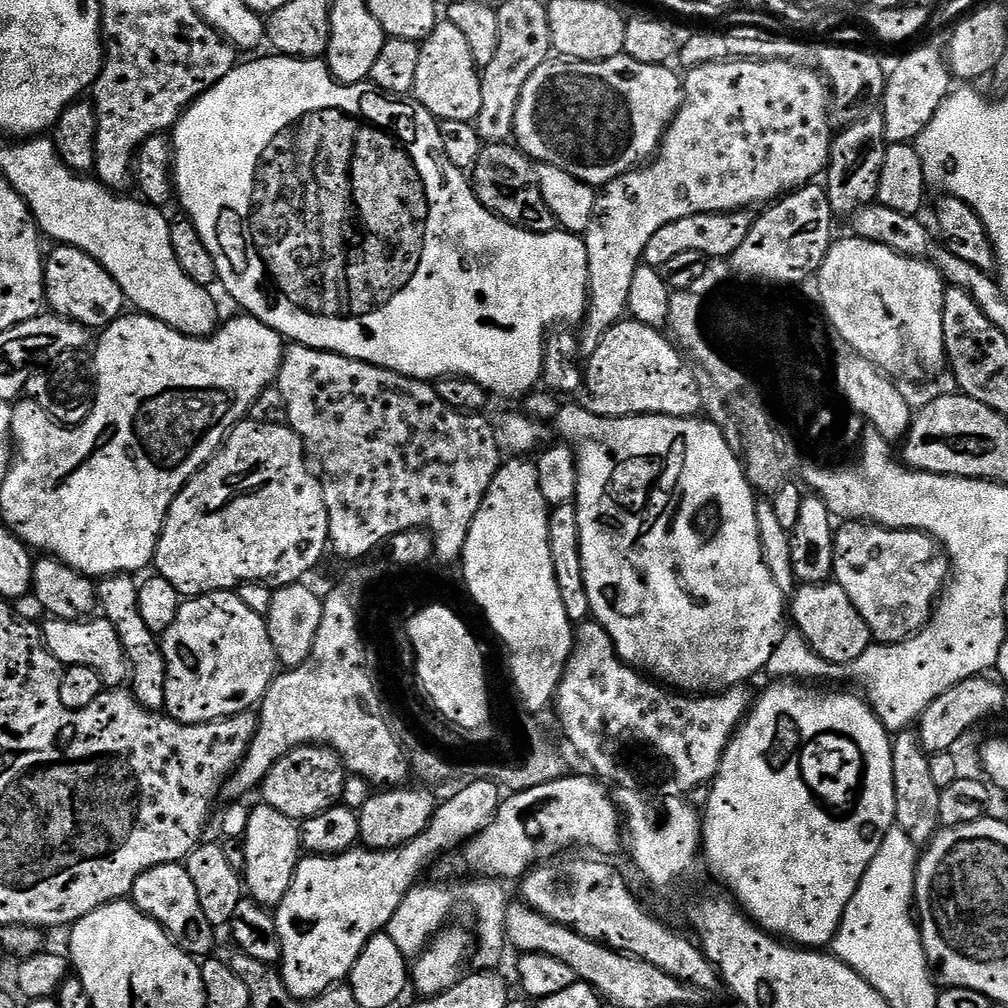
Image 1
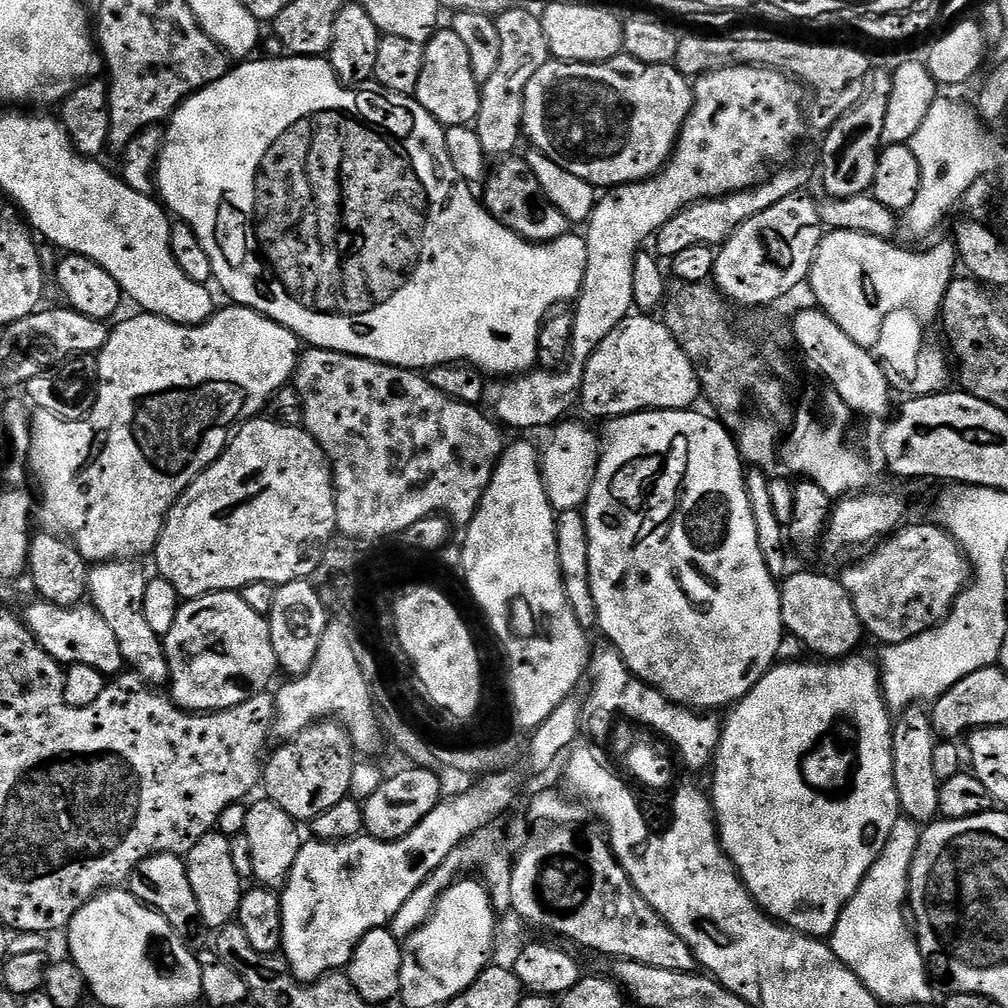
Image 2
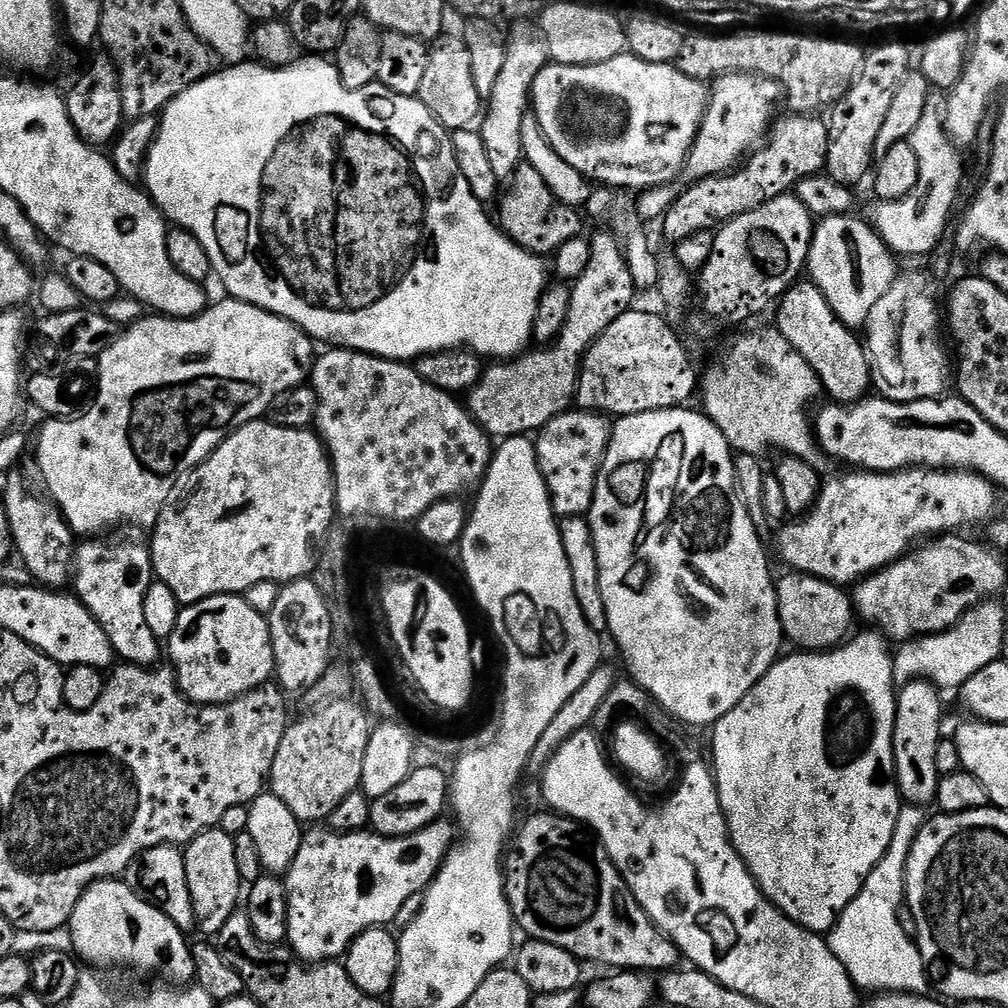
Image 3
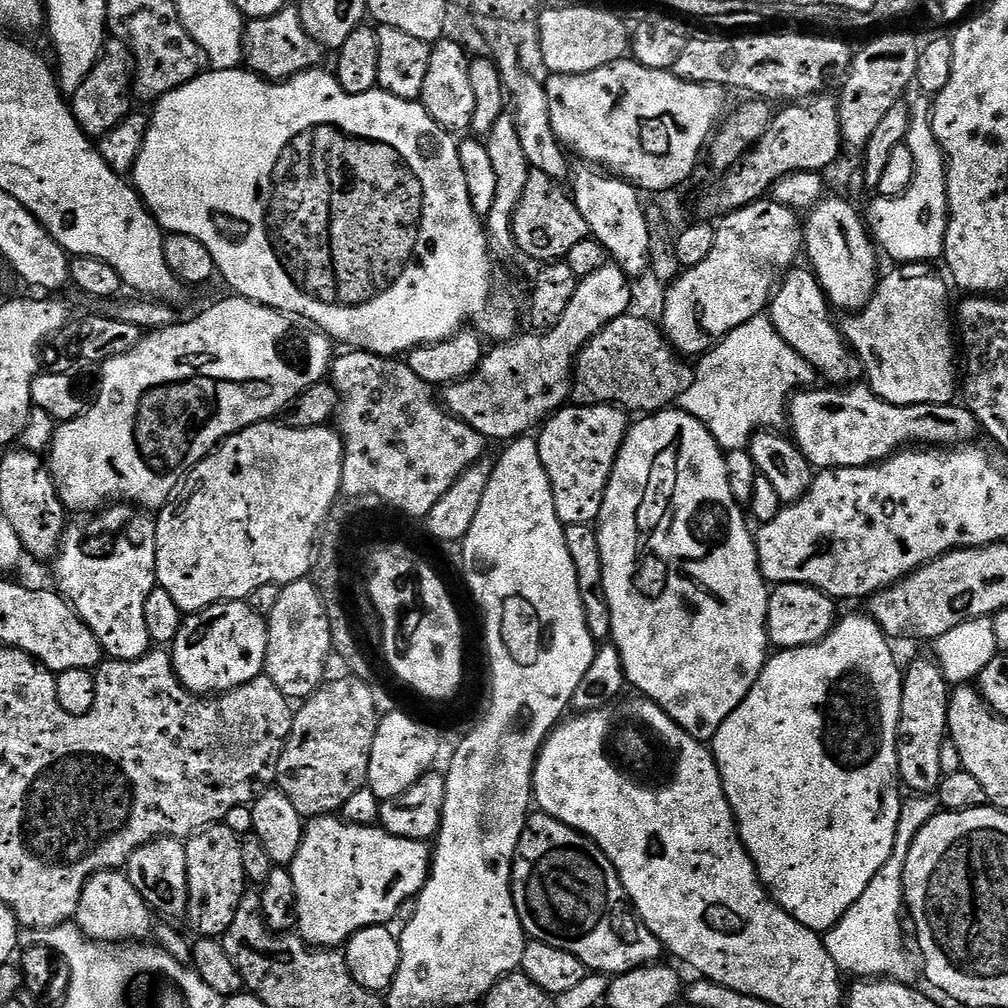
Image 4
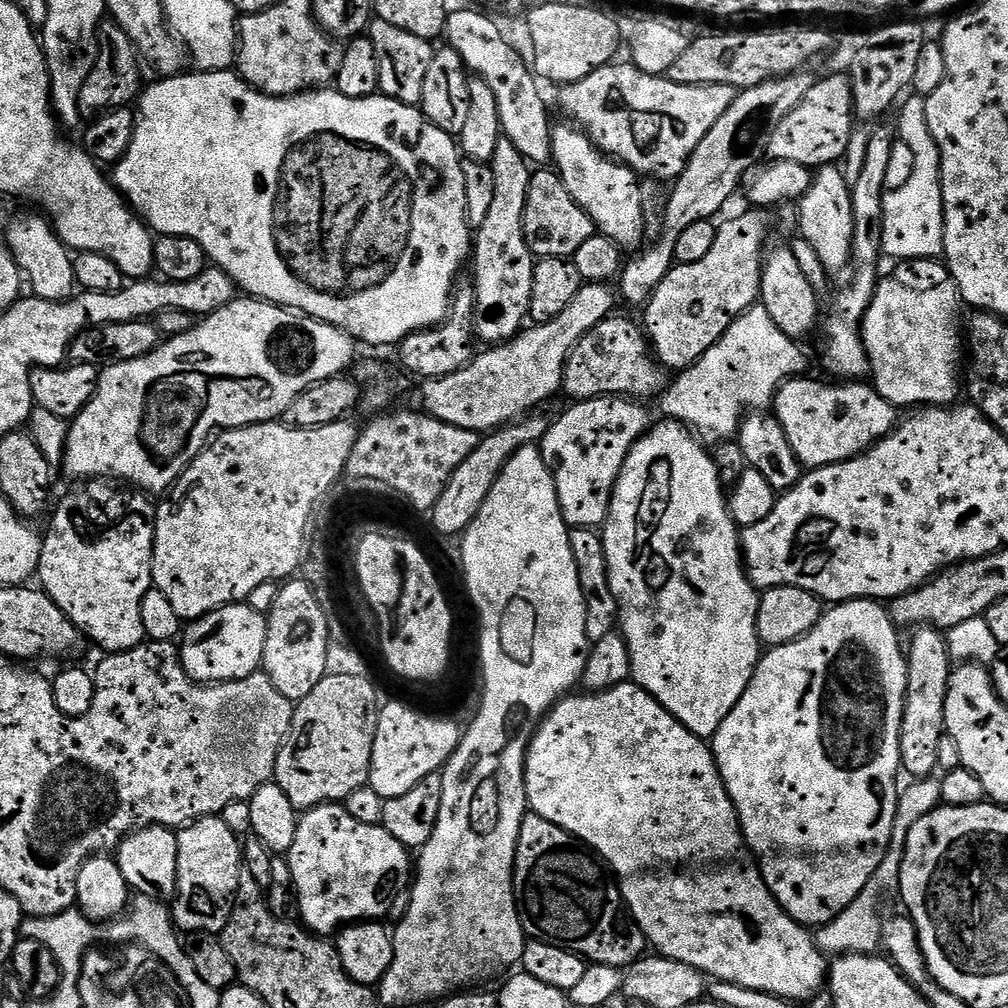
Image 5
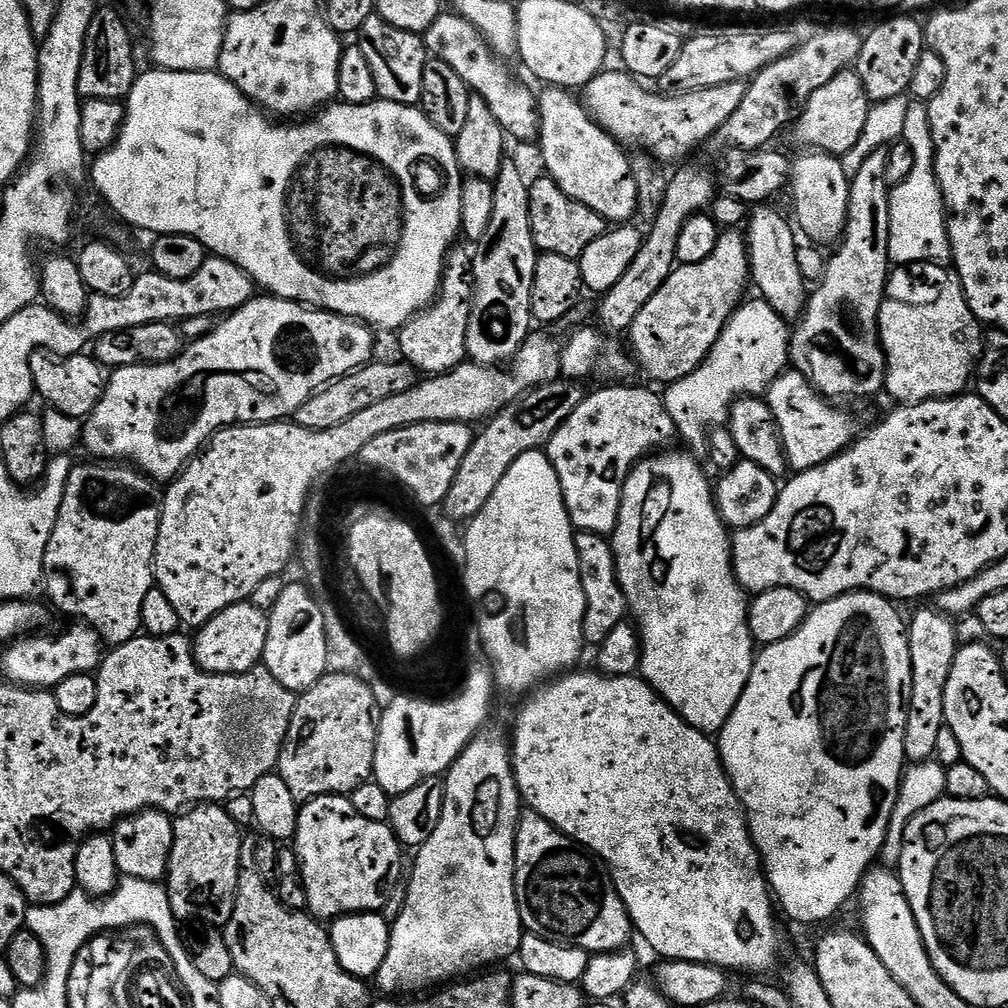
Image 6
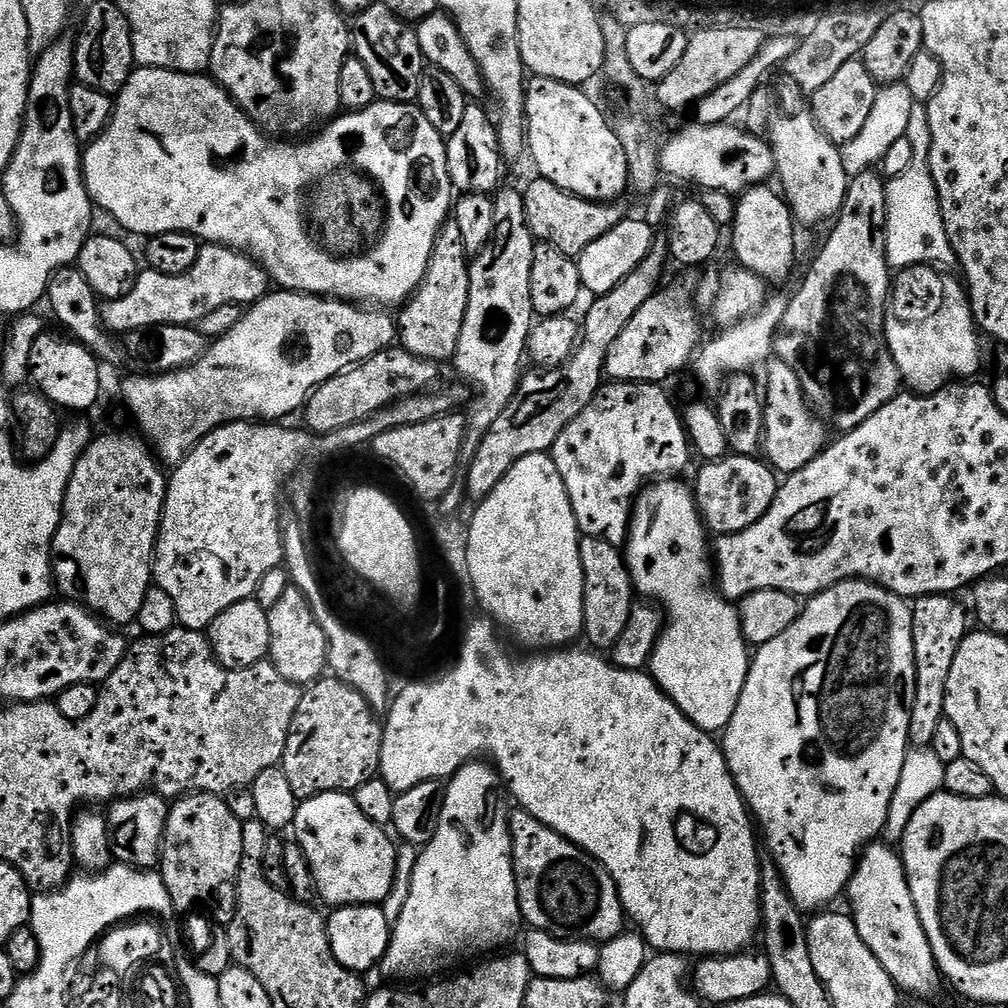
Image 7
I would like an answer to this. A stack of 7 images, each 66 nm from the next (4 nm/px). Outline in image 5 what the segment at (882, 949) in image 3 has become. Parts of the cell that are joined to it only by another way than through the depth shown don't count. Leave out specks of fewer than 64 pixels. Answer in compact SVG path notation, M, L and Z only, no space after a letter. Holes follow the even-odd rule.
M913 779L911 783L912 785L909 788L905 787L901 791L900 801L894 814L894 830L890 834L890 846L886 850L878 870L872 875L870 882L862 890L862 894L858 894L858 898L854 898L854 902L850 902L850 906L846 906L846 910L842 910L842 914L838 914L838 918L834 918L828 924L823 925L815 933L814 939L820 947L820 951L829 957L872 954L881 947L884 938L884 920L882 915L880 916L880 895L887 888L895 889L900 883L900 871L904 861L906 842L910 830L914 830L914 822L926 818L926 814L930 814L936 808L941 807L942 804L939 779Z

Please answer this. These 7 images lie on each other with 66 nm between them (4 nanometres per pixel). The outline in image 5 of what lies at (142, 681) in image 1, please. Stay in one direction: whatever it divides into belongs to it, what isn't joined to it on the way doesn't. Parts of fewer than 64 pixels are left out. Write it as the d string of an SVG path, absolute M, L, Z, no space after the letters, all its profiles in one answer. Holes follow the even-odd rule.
M94 478L55 505L52 525L40 545L39 587L105 653L125 652L145 643L142 598L153 588L155 503L147 493Z

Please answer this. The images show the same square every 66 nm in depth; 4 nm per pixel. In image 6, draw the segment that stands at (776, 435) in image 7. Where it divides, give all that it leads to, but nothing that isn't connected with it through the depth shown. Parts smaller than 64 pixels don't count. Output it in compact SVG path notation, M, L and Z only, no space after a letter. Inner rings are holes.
M785 370L781 373L769 385L766 399L776 419L780 441L784 443L788 467L793 473L805 472L814 466L825 464L857 439L855 418L850 413L843 412L840 409L843 407L825 400L801 372Z

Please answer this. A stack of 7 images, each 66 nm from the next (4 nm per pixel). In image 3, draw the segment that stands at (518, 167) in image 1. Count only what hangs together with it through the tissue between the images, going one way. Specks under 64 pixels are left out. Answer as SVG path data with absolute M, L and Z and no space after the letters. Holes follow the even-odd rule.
M526 162L521 163L507 188L508 193L505 196L503 193L498 200L498 205L500 204L498 224L504 235L510 236L519 248L524 248L541 258L547 258L548 255L551 257L559 252L563 244L581 235L581 213L556 200L546 182L542 182L538 170L534 170L534 166Z

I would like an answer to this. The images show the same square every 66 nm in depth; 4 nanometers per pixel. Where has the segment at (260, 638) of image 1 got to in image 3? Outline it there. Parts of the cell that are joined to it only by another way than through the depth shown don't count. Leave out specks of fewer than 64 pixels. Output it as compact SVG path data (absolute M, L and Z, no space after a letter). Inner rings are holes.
M229 594L226 596L212 596L209 600L200 600L196 604L189 604L181 607L180 617L174 626L171 636L166 641L166 652L172 655L172 664L176 667L174 671L174 683L181 692L184 693L184 699L196 706L223 706L231 704L232 701L247 696L250 692L255 692L257 688L265 687L273 679L276 670L276 659L274 658L274 646L272 645L272 635L268 629L266 616L256 609L252 609L240 594Z

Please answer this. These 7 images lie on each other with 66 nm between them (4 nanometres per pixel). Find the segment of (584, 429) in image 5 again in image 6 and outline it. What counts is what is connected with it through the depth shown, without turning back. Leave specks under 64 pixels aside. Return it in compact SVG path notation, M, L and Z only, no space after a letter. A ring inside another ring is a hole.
M600 386L597 392L589 391L574 414L570 414L570 418L558 426L546 445L548 457L562 486L562 498L566 502L573 529L606 537L611 537L616 528L622 490L632 468L649 454L671 445L668 443L677 435L676 426L667 413L659 391L656 393L648 388L620 387L624 386Z

